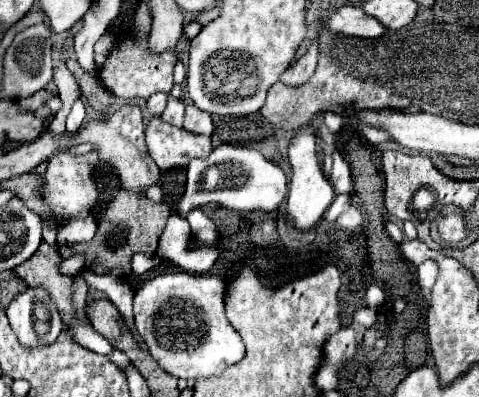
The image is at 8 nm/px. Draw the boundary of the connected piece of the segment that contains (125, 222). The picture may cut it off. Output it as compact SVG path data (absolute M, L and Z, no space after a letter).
M118 189L116 197L102 211L100 231L96 233L94 243L90 243L90 249L88 249L88 243L78 243L76 253L86 253L84 267L94 271L96 275L106 275L106 273L130 275L132 273L130 271L132 255L136 255L136 253L155 255L160 235L165 229L170 214L170 207L166 202L155 204L128 189Z

